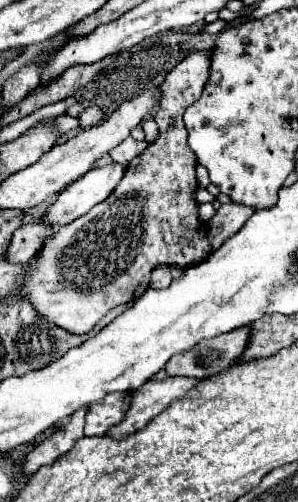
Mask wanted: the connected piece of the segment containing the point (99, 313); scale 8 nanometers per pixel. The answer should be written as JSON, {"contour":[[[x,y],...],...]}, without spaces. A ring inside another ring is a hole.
{"contour":[[[196,50],[168,72],[162,82],[162,100],[154,118],[160,128],[158,140],[152,142],[142,156],[128,164],[124,178],[104,202],[52,234],[38,250],[38,256],[26,266],[20,276],[22,288],[18,288],[16,296],[28,300],[46,322],[78,336],[88,334],[106,312],[120,304],[134,302],[146,292],[154,266],[178,264],[186,268],[210,256],[210,248],[206,248],[206,226],[198,220],[198,204],[194,200],[194,190],[198,188],[196,156],[188,146],[188,132],[182,122],[186,108],[198,102],[204,92],[210,76],[210,52],[212,50]]]}

